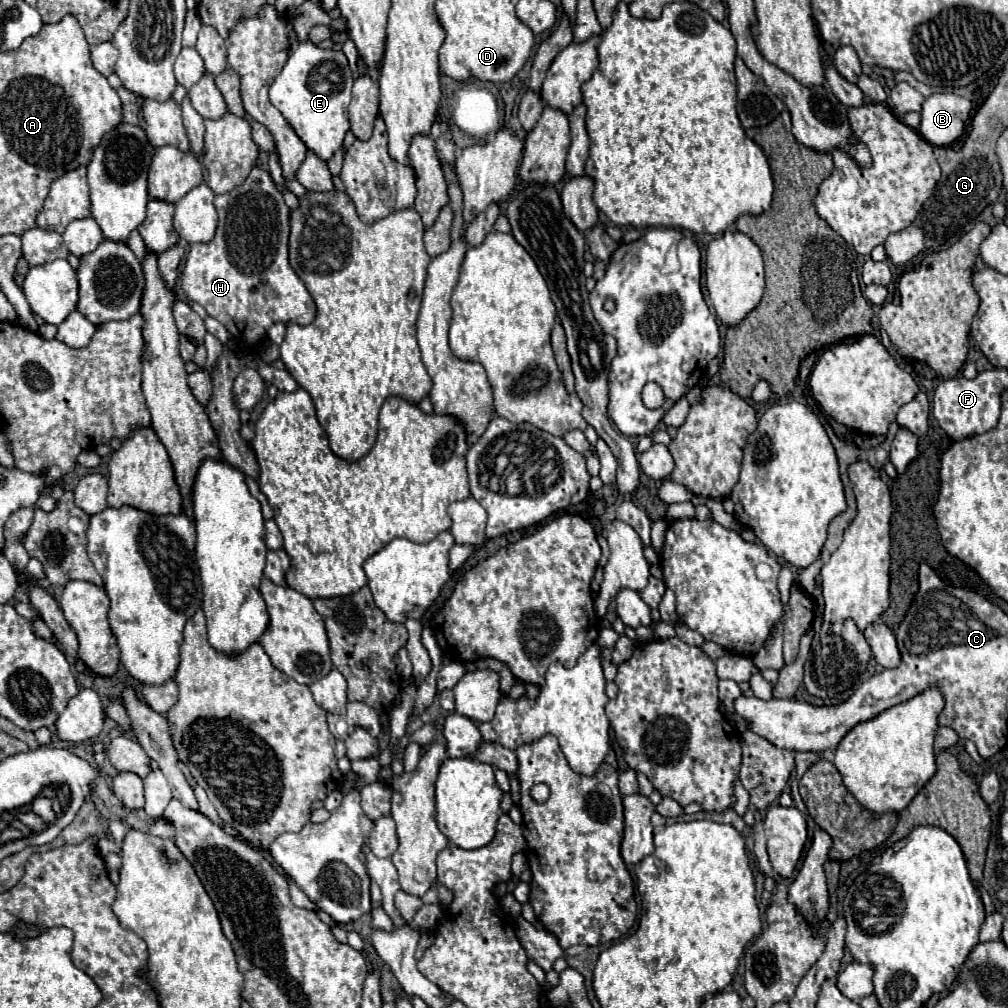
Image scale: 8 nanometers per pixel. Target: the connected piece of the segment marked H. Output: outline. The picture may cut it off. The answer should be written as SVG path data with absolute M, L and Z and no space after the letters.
M254 167L240 187L218 195L214 207L218 211L214 239L210 243L190 245L180 275L180 287L186 297L200 303L210 317L218 319L246 353L262 345L266 339L264 331L278 321L312 323L316 305L288 263L290 209L270 173Z

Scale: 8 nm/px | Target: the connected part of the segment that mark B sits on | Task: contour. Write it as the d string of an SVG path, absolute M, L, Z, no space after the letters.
M936 93L930 95L924 105L922 105L922 123L920 123L920 135L932 143L934 147L946 147L950 143L954 143L956 139L960 139L962 131L964 131L964 123L968 121L972 113L972 101L954 93Z

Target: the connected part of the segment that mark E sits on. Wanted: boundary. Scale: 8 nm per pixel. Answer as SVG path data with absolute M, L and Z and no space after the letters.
M302 41L288 57L284 69L280 71L280 75L274 79L272 87L270 87L270 101L272 105L288 119L288 123L292 125L292 129L296 131L296 135L306 143L308 149L312 149L316 155L320 155L320 159L328 161L334 151L338 151L342 147L344 135L350 129L348 123L348 103L350 103L350 91L352 91L352 69L348 65L348 59L342 51L334 51L332 47L322 49L312 41Z

